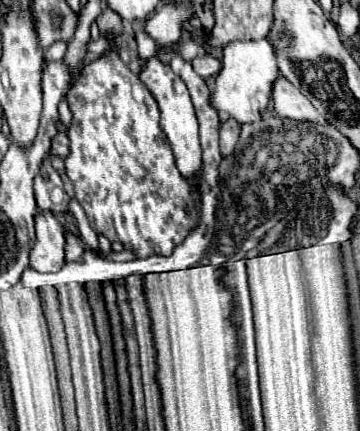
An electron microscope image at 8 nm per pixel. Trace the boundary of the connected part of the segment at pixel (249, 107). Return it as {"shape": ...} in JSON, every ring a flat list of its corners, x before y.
{"shape":[[267,38,259,42,231,42,223,48,223,66,215,76,215,84,211,90,209,104,217,110,219,122,235,120,239,126,245,122,261,120,269,98,271,98,271,82,279,78,279,68,275,62,275,50]]}

